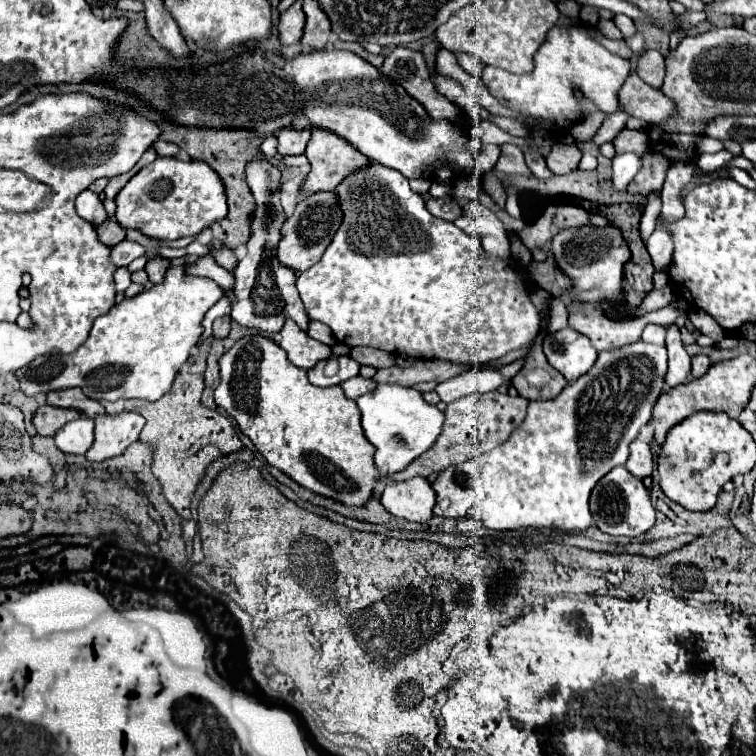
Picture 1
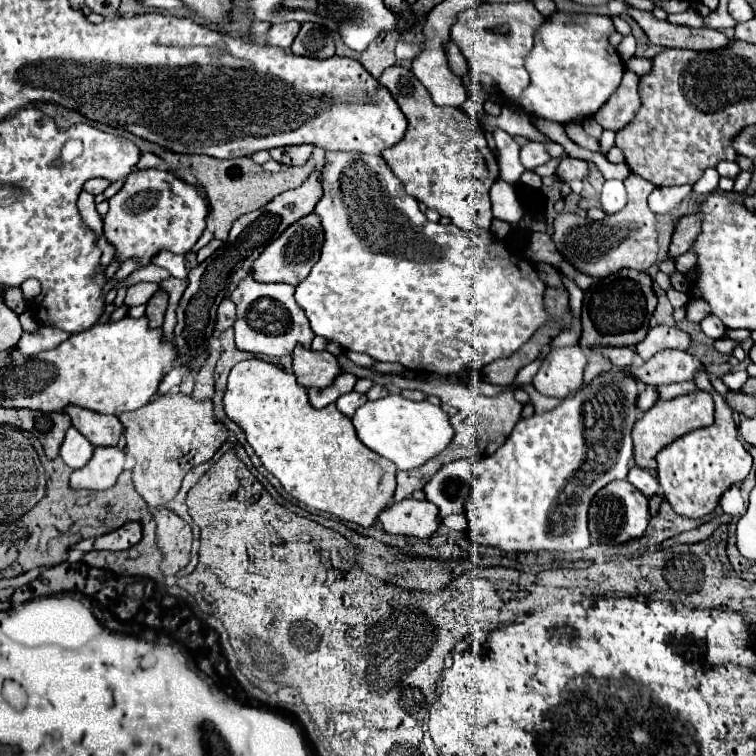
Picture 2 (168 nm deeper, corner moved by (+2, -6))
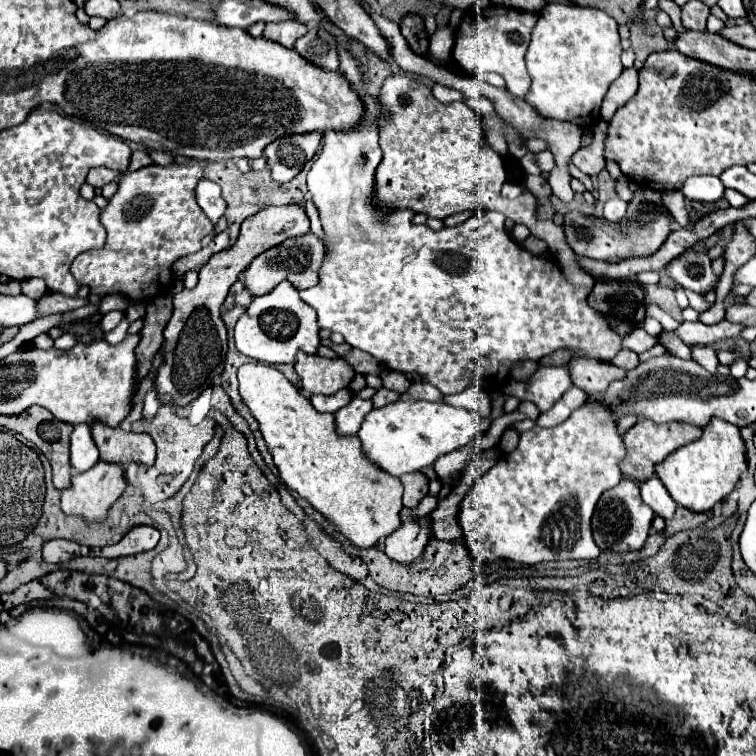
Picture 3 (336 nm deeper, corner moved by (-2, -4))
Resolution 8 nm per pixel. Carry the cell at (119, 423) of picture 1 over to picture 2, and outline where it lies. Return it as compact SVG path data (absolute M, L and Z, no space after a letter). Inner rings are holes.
M96 447L92 459L70 475L70 487L88 491L110 489L124 471L124 457L122 447Z

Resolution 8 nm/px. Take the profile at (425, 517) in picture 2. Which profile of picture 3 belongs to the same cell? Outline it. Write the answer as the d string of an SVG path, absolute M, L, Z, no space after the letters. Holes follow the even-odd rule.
M410 517L402 521L402 525L392 535L386 537L384 551L388 557L400 563L410 563L424 551L430 537L432 537L430 517L420 517L420 519Z

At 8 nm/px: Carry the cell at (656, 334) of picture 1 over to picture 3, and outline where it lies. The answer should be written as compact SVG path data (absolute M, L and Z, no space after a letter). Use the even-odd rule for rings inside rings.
M722 319L720 323L714 323L714 325L688 323L688 321L684 321L684 323L674 331L674 335L680 337L686 345L710 345L710 343L714 343L714 341L734 337L734 335L738 335L742 329L744 329L742 325L730 323L730 321L726 321L726 319Z

